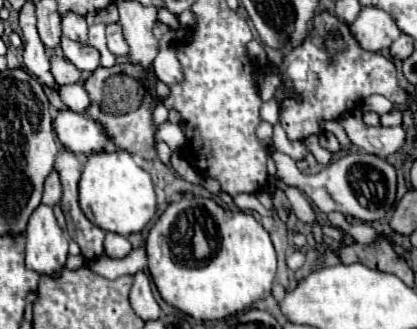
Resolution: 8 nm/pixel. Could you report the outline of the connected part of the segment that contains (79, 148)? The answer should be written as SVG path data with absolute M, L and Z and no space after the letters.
M72 110L58 112L54 118L54 132L60 144L68 150L74 150L78 158L86 158L94 152L104 152L110 142L100 122Z

